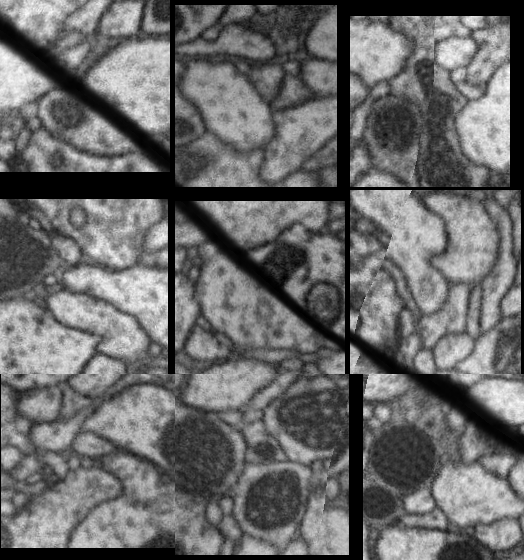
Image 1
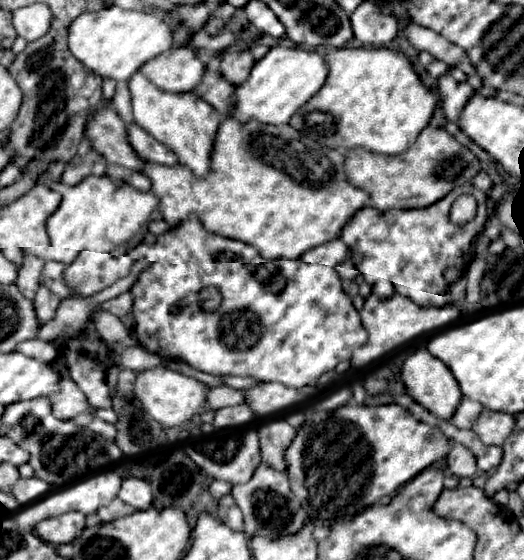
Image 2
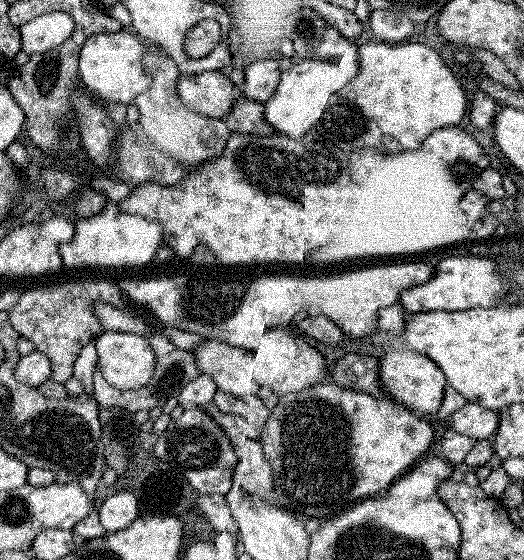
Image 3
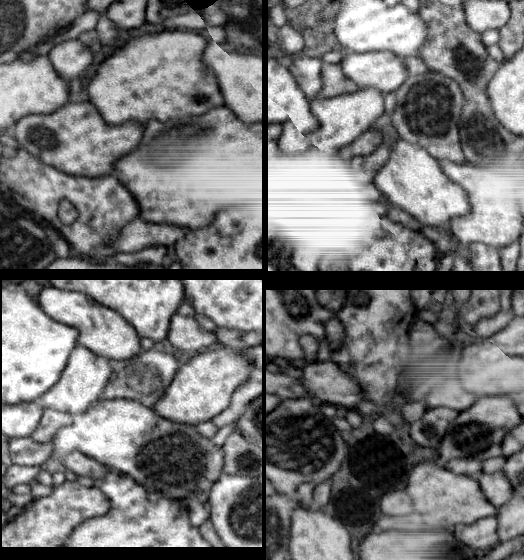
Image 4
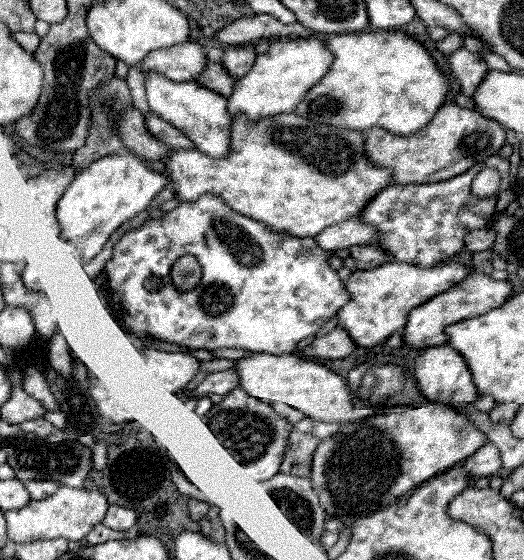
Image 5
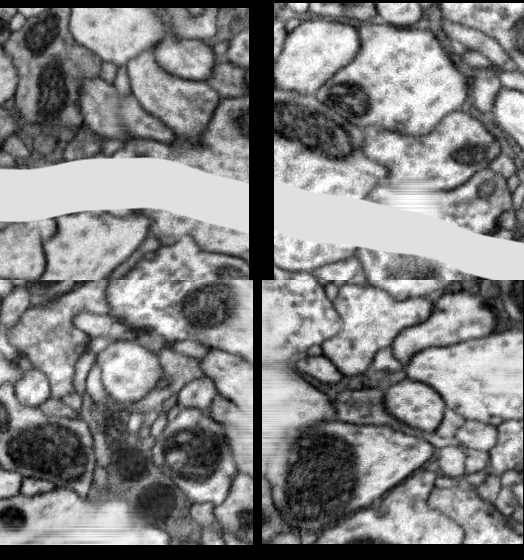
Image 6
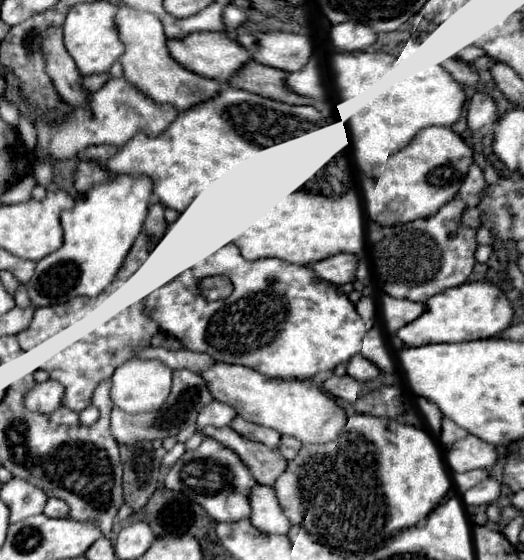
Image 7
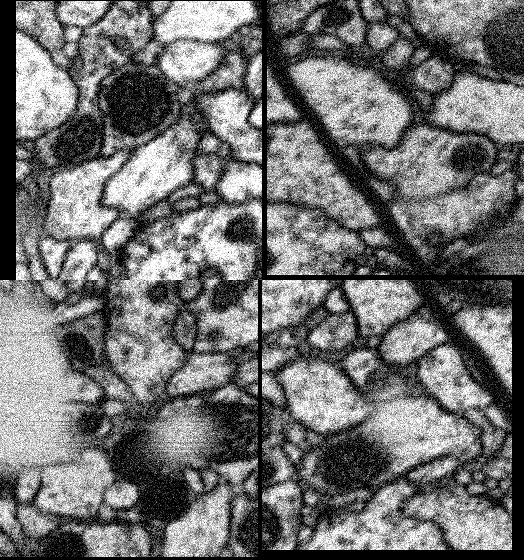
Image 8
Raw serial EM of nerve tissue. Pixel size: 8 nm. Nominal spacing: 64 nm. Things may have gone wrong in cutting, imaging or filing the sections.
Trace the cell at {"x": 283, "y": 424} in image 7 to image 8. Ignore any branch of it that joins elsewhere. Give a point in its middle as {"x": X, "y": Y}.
{"x": 317, "y": 393}

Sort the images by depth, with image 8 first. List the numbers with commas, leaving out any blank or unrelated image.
8, 4, 1, 5, 2, 6, 3, 7

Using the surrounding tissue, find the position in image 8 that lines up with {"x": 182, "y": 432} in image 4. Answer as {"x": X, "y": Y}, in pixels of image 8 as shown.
{"x": 333, "y": 436}

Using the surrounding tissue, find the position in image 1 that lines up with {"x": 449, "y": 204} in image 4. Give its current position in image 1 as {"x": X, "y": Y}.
{"x": 420, "y": 232}

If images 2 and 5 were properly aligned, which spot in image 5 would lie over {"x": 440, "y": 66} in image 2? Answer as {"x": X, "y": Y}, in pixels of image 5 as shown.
{"x": 462, "y": 44}

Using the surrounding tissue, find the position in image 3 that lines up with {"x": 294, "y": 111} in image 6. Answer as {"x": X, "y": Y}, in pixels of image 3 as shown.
{"x": 280, "y": 160}

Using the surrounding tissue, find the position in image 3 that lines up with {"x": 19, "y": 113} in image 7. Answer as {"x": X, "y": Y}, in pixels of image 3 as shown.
{"x": 30, "y": 143}

